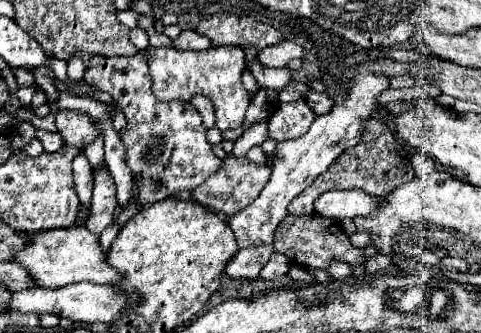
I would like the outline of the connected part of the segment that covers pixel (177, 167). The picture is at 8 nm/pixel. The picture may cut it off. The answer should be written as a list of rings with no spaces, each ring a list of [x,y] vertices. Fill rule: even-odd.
[[[137,53],[133,57],[89,57],[89,65],[83,73],[83,81],[107,91],[115,105],[123,111],[127,119],[127,131],[121,135],[125,147],[127,147],[127,163],[135,177],[141,177],[139,189],[141,197],[149,199],[149,203],[157,203],[169,195],[175,195],[177,191],[191,191],[195,185],[203,183],[219,165],[221,159],[217,159],[211,151],[211,145],[205,139],[207,129],[201,123],[201,115],[191,107],[187,101],[171,101],[161,103],[151,93],[151,75],[149,75],[149,59],[145,53]],[[155,181],[161,183],[159,189],[155,189]]]

